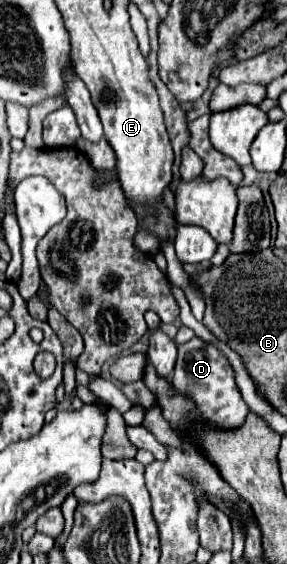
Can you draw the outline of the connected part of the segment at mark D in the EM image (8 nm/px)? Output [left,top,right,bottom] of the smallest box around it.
[171,336,249,428]

